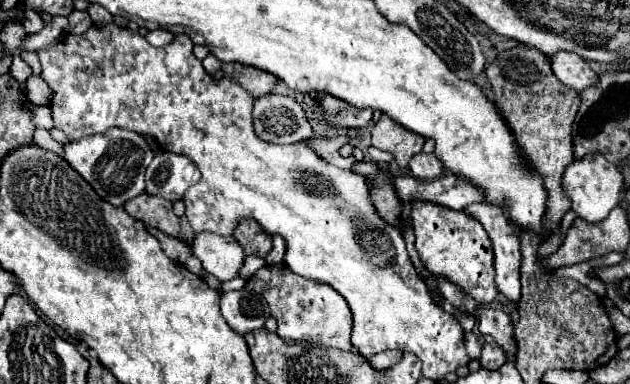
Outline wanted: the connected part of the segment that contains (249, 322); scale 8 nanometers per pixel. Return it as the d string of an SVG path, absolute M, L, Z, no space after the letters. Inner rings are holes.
M249 290L223 292L221 314L239 336L247 336L247 332L263 328L265 320L271 316L267 300L261 294Z

